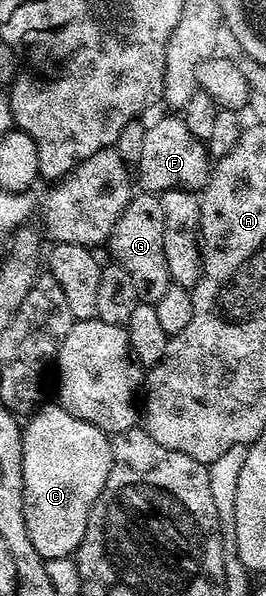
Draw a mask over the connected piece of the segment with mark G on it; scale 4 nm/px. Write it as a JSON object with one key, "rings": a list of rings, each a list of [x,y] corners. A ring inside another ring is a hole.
{"rings":[[[152,192],[136,194],[128,202],[120,222],[112,230],[108,249],[113,263],[124,266],[125,272],[136,286],[136,294],[143,304],[160,302],[164,290],[170,285],[168,258],[164,258],[164,206],[161,195]]]}

